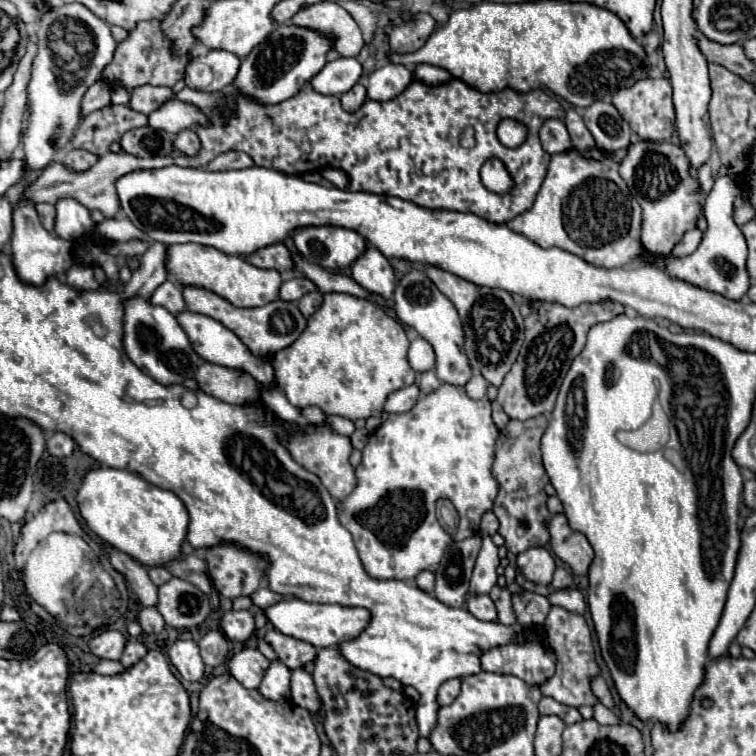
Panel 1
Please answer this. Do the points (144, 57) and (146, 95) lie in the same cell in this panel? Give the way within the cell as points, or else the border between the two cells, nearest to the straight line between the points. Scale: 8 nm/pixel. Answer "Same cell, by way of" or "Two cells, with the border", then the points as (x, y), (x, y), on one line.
Two cells, with the border (129, 90), (134, 90), (136, 87), (141, 87), (142, 85), (155, 85), (172, 88)

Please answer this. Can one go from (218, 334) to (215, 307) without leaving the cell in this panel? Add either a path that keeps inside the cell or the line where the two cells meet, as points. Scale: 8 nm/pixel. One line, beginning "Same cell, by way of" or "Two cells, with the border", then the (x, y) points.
Two cells, with the border (187, 308), (194, 313), (201, 313), (216, 319), (224, 327), (230, 329), (232, 333), (235, 333), (254, 355), (270, 359)

